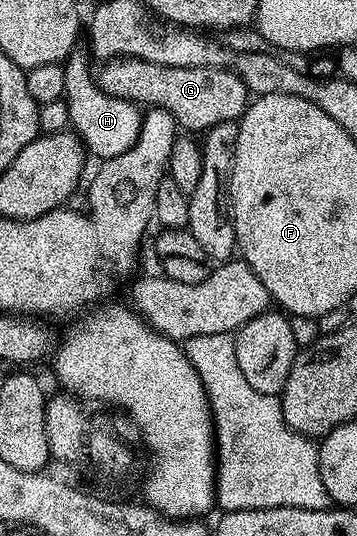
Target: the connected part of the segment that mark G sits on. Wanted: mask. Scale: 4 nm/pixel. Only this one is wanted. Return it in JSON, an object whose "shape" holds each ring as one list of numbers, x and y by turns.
{"shape":[[117,57,100,69,103,70,100,73,98,70,97,84,101,92,131,101,138,107,169,111,176,126,191,135,202,134,217,127,217,123,238,121,249,104,245,83,227,67,165,67,161,63]]}

